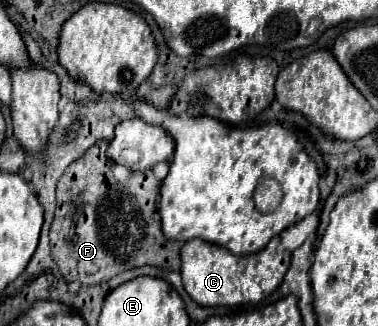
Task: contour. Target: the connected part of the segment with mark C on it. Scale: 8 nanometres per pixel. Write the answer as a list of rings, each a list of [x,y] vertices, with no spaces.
[[[280,236],[272,238],[272,242],[260,250],[260,254],[250,256],[234,256],[230,250],[204,242],[190,240],[182,248],[182,282],[186,292],[200,306],[232,306],[232,304],[258,304],[266,296],[270,296],[276,286],[284,280],[284,274],[290,266],[292,254],[282,248]]]

